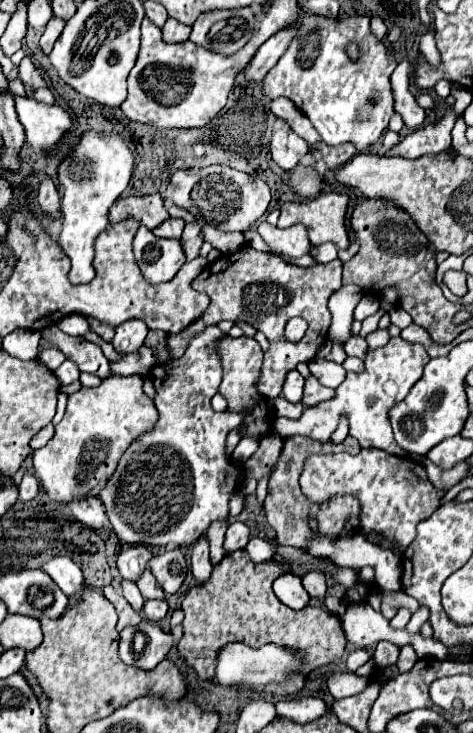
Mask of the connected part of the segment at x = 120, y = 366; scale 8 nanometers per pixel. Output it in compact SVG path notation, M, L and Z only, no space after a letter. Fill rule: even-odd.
M142 346L134 354L126 354L120 360L112 362L112 374L144 376L146 372L150 372L150 368L156 364L156 360L158 360L156 350L150 350L150 348Z

